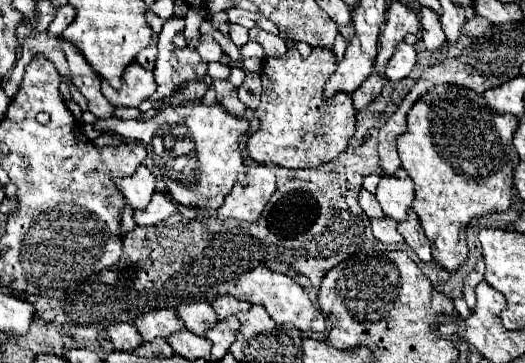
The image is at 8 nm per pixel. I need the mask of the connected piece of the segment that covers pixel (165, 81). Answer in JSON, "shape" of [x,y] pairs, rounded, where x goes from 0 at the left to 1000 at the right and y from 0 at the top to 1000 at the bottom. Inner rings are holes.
{"shape":[[[301,99],[301,154],[297,154],[297,231],[301,231],[301,248],[263,295],[269,309],[286,303],[290,287],[301,281],[301,275],[324,270],[328,253],[343,248],[350,231],[370,226],[370,220],[389,220],[389,209],[392,209],[392,198],[396,198],[396,193],[392,193],[396,176],[381,160],[377,138],[370,138],[370,132],[362,132],[362,127],[354,127],[354,132],[335,132],[331,116],[328,116],[328,105],[331,105],[331,99]]]}

